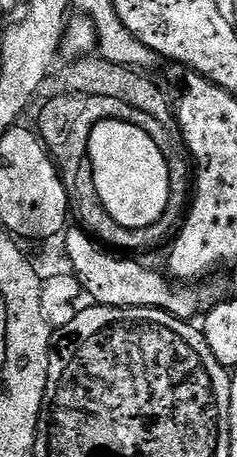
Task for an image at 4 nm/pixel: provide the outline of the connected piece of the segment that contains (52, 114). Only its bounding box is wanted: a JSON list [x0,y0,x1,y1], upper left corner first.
[36,95,185,186]

